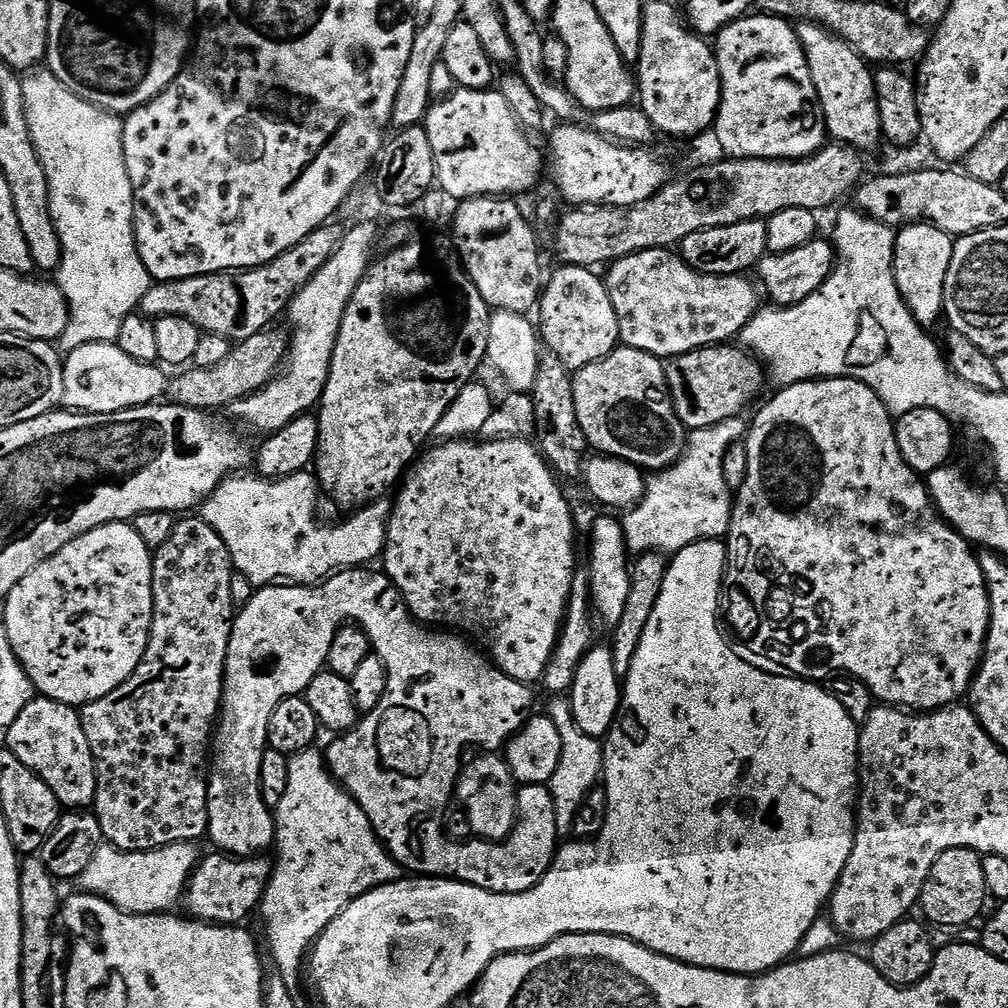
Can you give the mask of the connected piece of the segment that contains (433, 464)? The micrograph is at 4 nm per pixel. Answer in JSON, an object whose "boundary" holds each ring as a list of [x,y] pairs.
{"boundary":[[[518,437],[492,440],[461,438],[445,440],[437,445],[437,448],[429,447],[419,457],[418,463],[403,477],[402,483],[395,493],[395,496],[397,495],[396,504],[394,500],[388,517],[388,537],[382,553],[382,571],[384,575],[392,579],[394,586],[398,586],[406,606],[421,624],[435,626],[440,630],[455,630],[460,634],[472,632],[471,639],[473,641],[480,640],[476,641],[479,647],[491,657],[497,668],[518,682],[529,686],[535,685],[535,680],[536,683],[543,681],[546,666],[560,640],[560,629],[564,626],[564,616],[568,612],[568,599],[572,596],[572,583],[575,582],[578,575],[578,569],[576,569],[576,520],[572,517],[572,508],[568,505],[563,490],[560,489],[561,481],[553,471],[552,465],[545,460],[544,453],[531,439]]]}

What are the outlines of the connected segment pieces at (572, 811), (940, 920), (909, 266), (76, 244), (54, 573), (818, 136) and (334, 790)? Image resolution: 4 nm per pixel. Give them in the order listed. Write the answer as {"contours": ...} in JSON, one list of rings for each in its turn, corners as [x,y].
{"contours":[[[[552,698],[546,708],[546,714],[558,726],[558,734],[562,737],[562,758],[558,762],[558,770],[554,770],[554,778],[550,782],[554,798],[554,814],[558,818],[558,830],[562,834],[576,824],[576,815],[584,804],[584,799],[592,792],[595,784],[599,785],[604,771],[604,746],[597,737],[582,734],[578,722],[574,722],[574,710],[571,699]]],[[[955,848],[946,850],[938,858],[938,862],[934,862],[924,883],[924,889],[920,892],[919,907],[924,908],[923,919],[929,925],[937,924],[940,928],[964,928],[976,919],[981,919],[980,911],[984,908],[984,900],[988,899],[986,877],[982,875],[981,853],[969,848]]],[[[905,224],[896,232],[894,278],[906,306],[925,329],[931,329],[944,316],[946,274],[950,270],[953,237],[933,224]]],[[[47,70],[25,75],[22,94],[30,138],[46,170],[50,214],[64,251],[58,269],[58,283],[68,303],[70,322],[58,341],[59,351],[67,354],[78,350],[78,346],[94,342],[116,342],[122,324],[139,309],[146,290],[154,283],[146,266],[142,266],[142,258],[136,249],[134,194],[124,157],[124,121],[119,115],[95,108],[90,102],[78,98]]],[[[117,522],[98,526],[78,538],[74,538],[74,542],[70,542],[62,550],[58,550],[58,554],[54,554],[50,559],[43,560],[34,571],[26,574],[26,578],[22,578],[22,582],[18,582],[18,586],[14,586],[14,590],[10,590],[8,599],[2,604],[2,608],[4,608],[2,623],[9,635],[10,646],[13,647],[18,662],[24,667],[35,691],[41,697],[57,700],[63,704],[83,706],[95,700],[106,698],[106,694],[118,690],[118,686],[122,686],[122,682],[126,682],[130,678],[130,674],[134,674],[134,670],[142,662],[144,652],[148,648],[148,636],[152,632],[152,611],[154,610],[154,594],[152,593],[153,555],[153,549],[148,548],[146,542],[142,542],[142,534],[138,534],[138,530],[131,523]]],[[[749,14],[740,20],[735,20],[733,24],[727,24],[714,40],[714,51],[718,62],[718,70],[720,71],[720,109],[716,115],[714,125],[716,140],[720,143],[721,150],[724,151],[723,155],[734,160],[801,160],[807,156],[813,156],[819,148],[824,147],[829,139],[829,134],[828,128],[824,125],[824,111],[820,105],[818,90],[814,88],[814,82],[810,78],[808,59],[804,53],[804,48],[800,44],[799,31],[794,27],[791,19],[771,14],[756,15]]],[[[311,747],[288,757],[290,779],[286,795],[274,809],[274,844],[278,858],[275,859],[271,880],[258,909],[264,920],[276,975],[282,978],[286,988],[295,996],[300,994],[299,990],[304,986],[303,966],[307,955],[318,937],[325,932],[326,926],[362,894],[383,884],[393,884],[402,876],[400,863],[380,843],[362,806],[358,806],[356,799],[344,789],[340,781],[334,779],[326,767],[325,757],[321,753],[319,756],[316,751],[315,747]]]]}

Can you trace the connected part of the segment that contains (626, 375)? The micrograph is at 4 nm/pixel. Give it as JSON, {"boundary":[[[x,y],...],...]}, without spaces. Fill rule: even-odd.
{"boundary":[[[618,346],[606,358],[590,362],[590,366],[575,369],[574,410],[578,410],[578,422],[586,434],[589,445],[597,453],[625,460],[645,470],[669,469],[678,463],[688,447],[689,429],[678,418],[672,405],[672,393],[668,391],[666,364],[661,357]]]}

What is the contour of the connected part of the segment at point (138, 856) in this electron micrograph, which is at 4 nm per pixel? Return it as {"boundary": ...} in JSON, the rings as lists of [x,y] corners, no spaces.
{"boundary":[[[105,842],[96,851],[94,858],[90,858],[90,866],[86,866],[86,870],[78,878],[78,884],[83,891],[93,892],[96,896],[109,900],[115,908],[121,908],[123,912],[128,912],[131,916],[168,914],[175,909],[172,908],[175,904],[181,903],[192,871],[196,869],[198,863],[196,848],[195,843],[189,842],[187,844],[171,844],[149,852],[123,852]]]}

